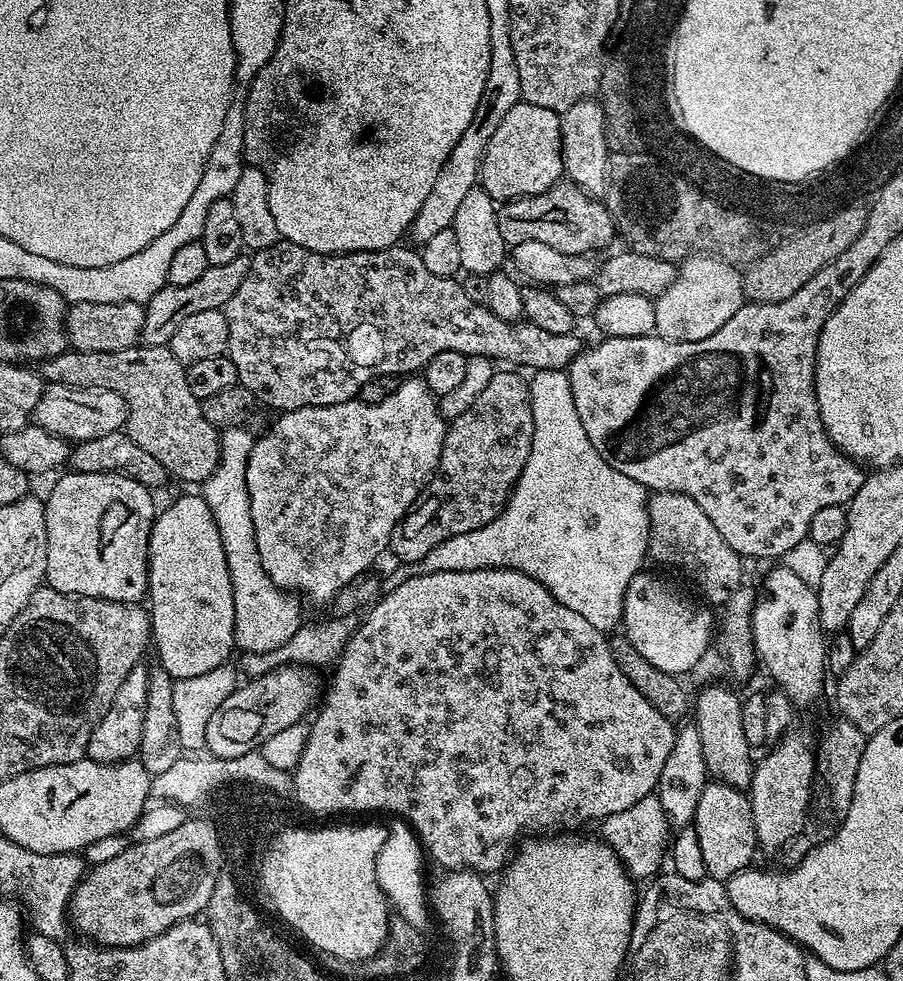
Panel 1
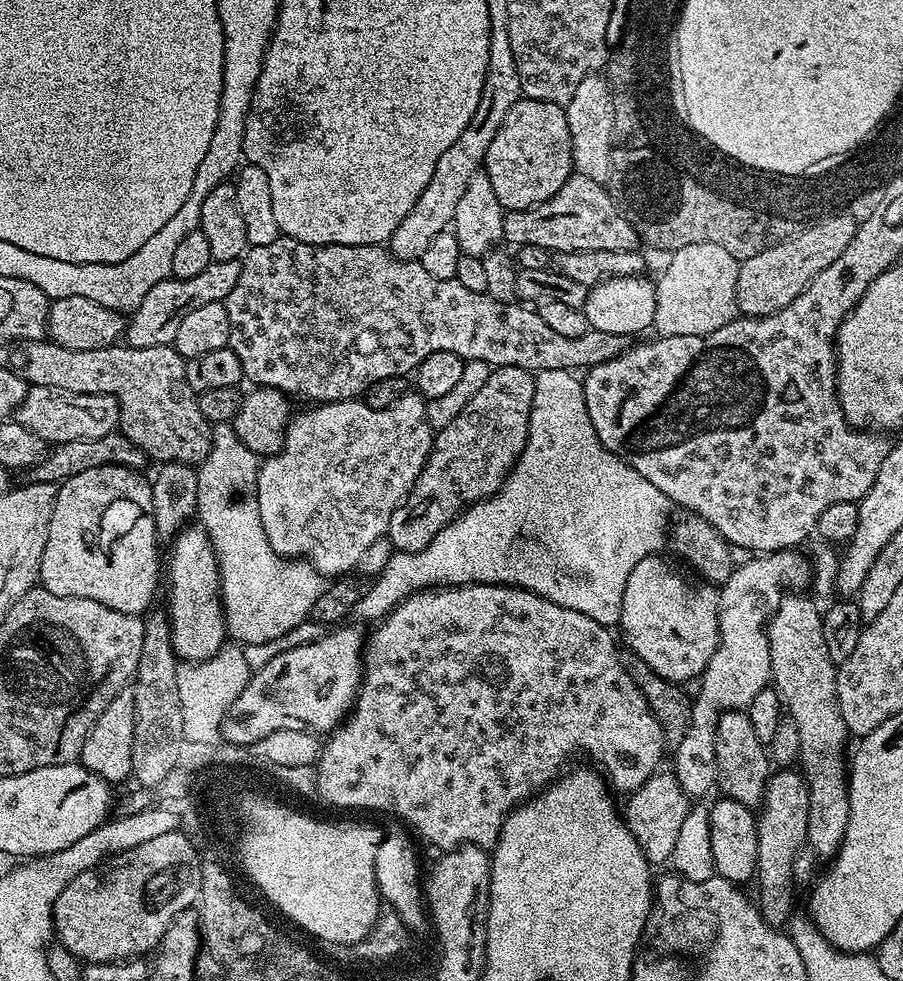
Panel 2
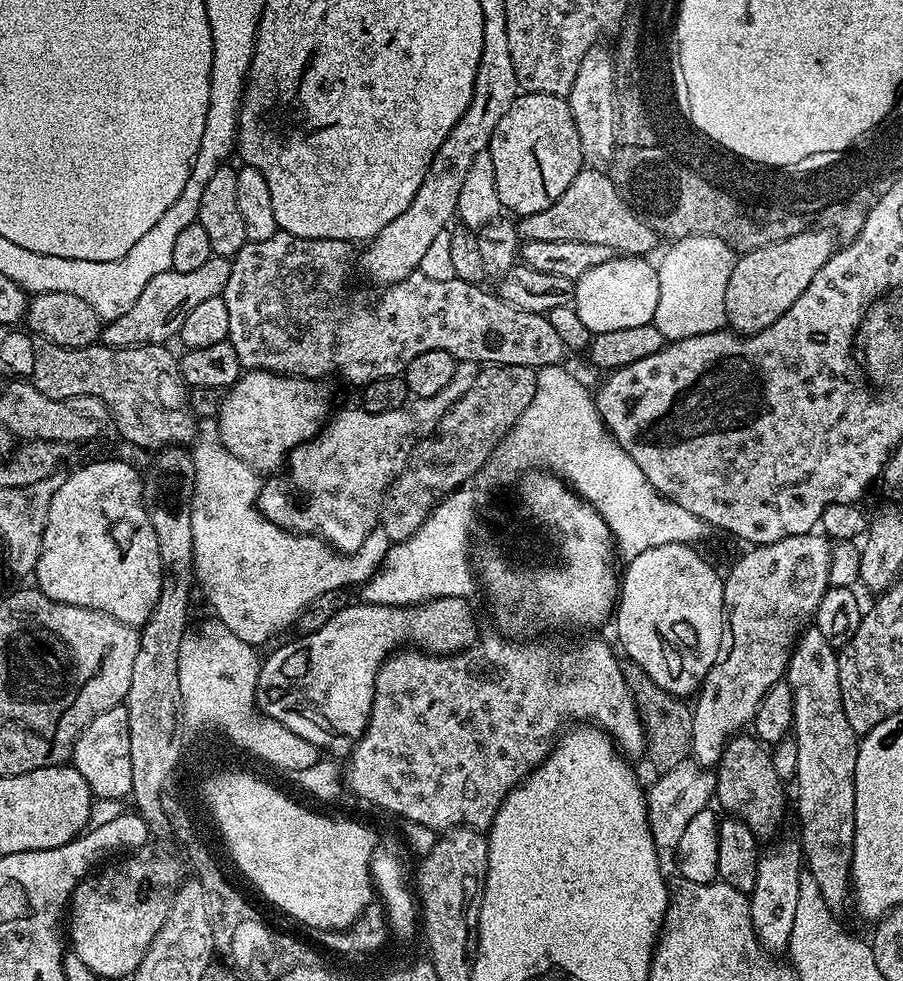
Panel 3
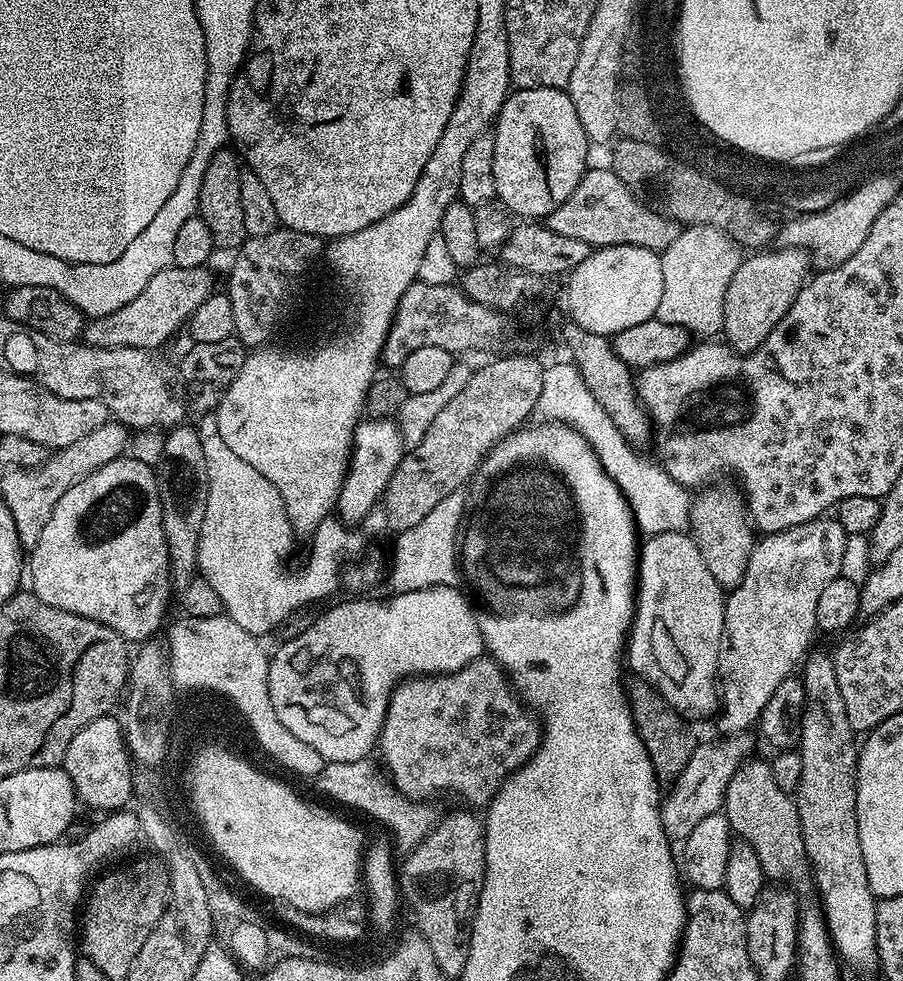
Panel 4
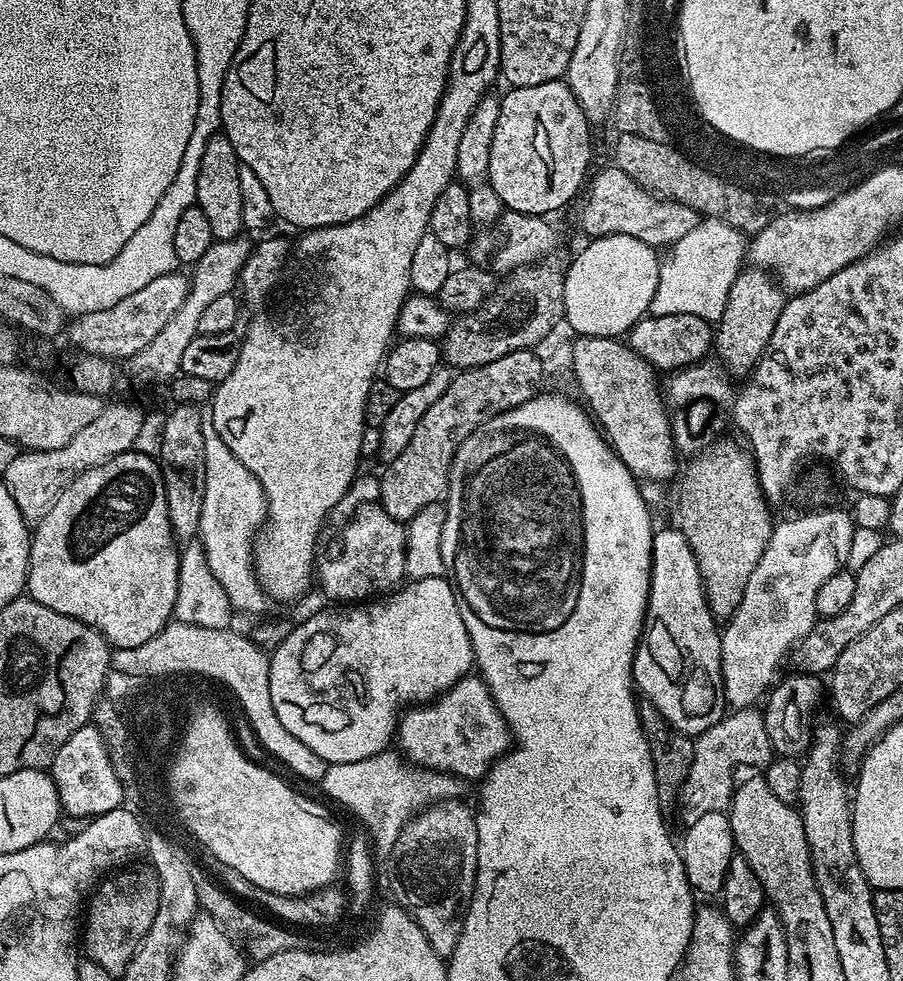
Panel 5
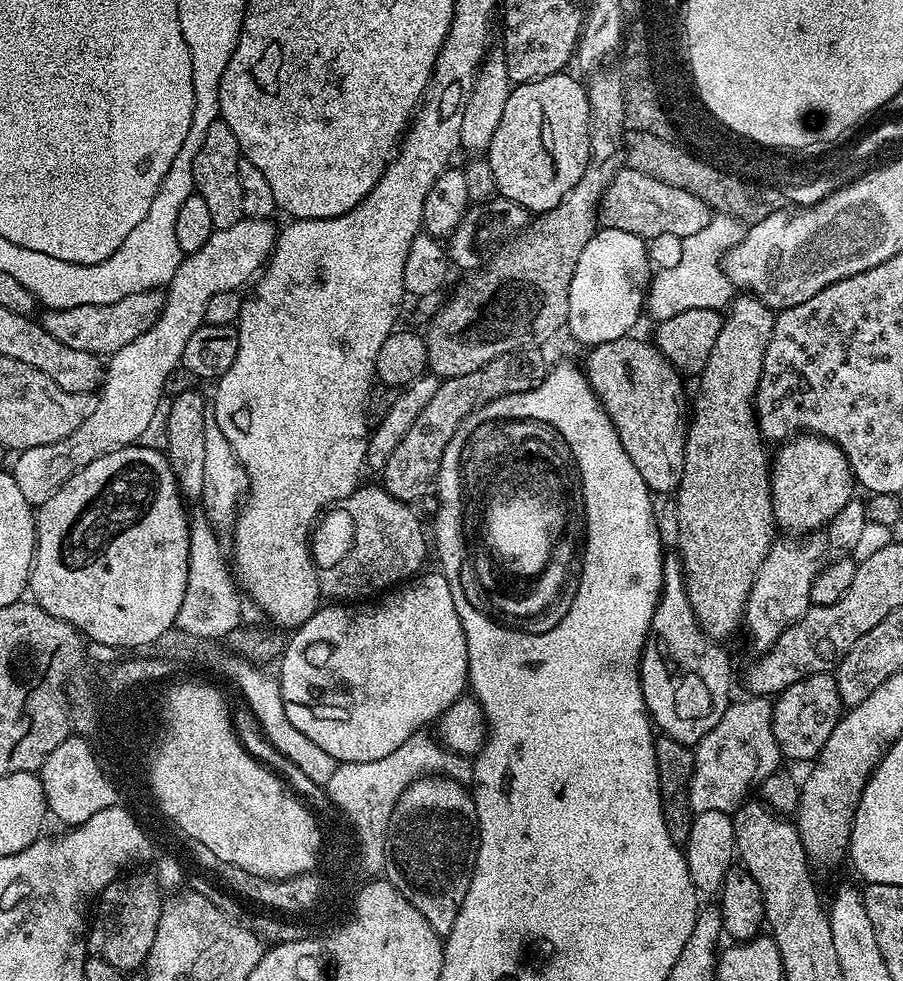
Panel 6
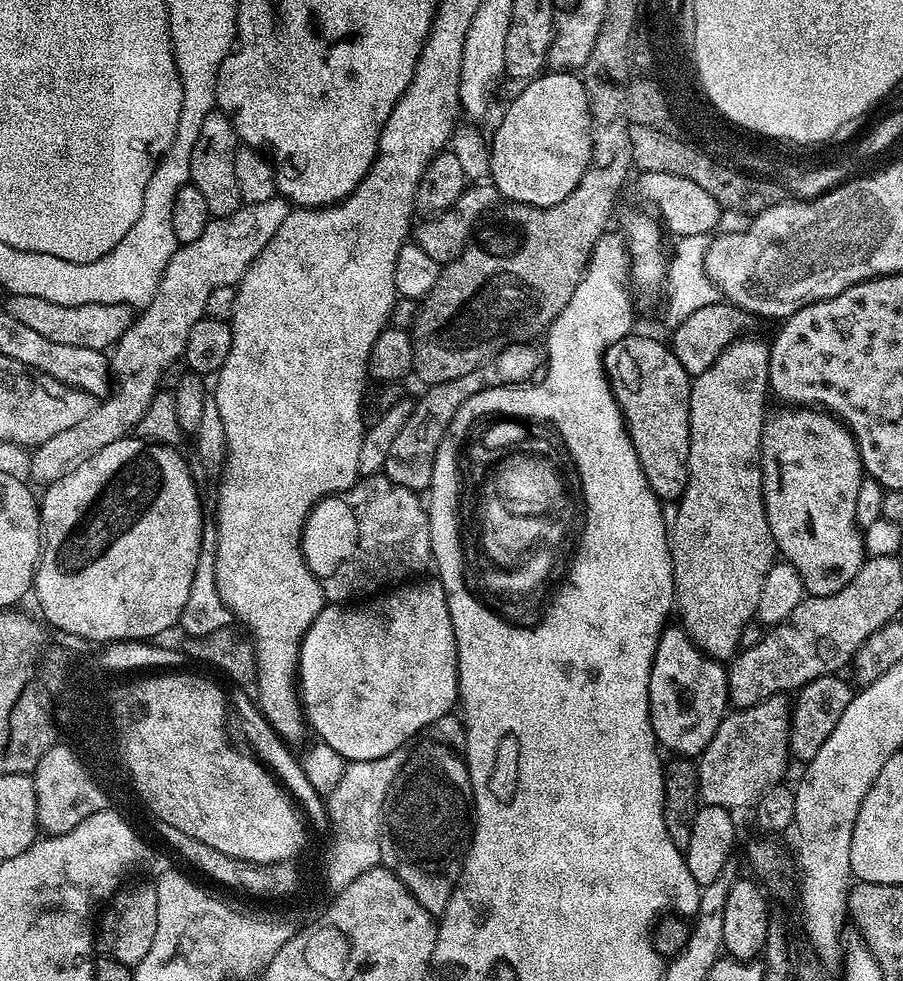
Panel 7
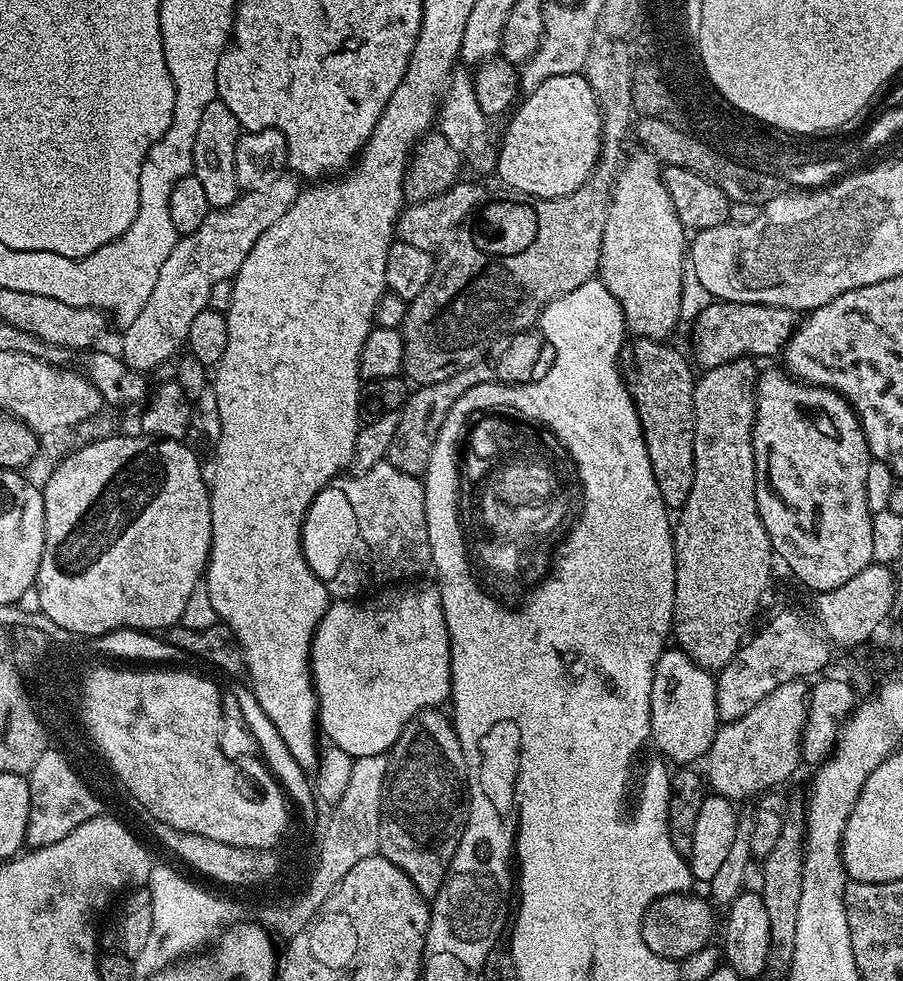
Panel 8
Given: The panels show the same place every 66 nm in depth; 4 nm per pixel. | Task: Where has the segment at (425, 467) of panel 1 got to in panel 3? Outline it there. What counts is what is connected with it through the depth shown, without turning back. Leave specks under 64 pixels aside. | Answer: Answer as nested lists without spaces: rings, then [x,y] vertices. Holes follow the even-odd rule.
[[[356,406],[335,416],[290,454],[286,468],[289,481],[272,480],[263,485],[261,508],[281,528],[318,536],[337,552],[347,554],[358,551],[366,534],[379,525],[388,488],[412,456],[414,425],[404,410],[371,413]],[[292,488],[304,495],[301,504],[298,497],[292,496]]]

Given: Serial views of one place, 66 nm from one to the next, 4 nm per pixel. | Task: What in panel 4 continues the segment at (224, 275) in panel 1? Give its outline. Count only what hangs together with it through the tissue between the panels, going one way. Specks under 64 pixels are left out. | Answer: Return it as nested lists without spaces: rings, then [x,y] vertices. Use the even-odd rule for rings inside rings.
[[[171,267],[154,274],[150,282],[146,282],[142,294],[131,302],[126,302],[114,314],[93,316],[87,321],[82,333],[83,343],[95,348],[146,348],[160,350],[160,347],[187,325],[188,319],[202,306],[207,296],[214,291],[212,276],[207,267],[178,268]]]

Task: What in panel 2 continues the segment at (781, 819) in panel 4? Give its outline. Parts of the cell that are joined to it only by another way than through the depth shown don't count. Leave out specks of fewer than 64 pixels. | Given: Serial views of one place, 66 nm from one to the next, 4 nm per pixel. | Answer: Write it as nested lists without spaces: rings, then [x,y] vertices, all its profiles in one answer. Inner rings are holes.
[[[747,711],[720,713],[720,721],[716,723],[716,788],[727,799],[742,802],[742,806],[753,810],[764,803],[764,791],[770,775],[770,757],[765,741],[754,734],[750,726]]]

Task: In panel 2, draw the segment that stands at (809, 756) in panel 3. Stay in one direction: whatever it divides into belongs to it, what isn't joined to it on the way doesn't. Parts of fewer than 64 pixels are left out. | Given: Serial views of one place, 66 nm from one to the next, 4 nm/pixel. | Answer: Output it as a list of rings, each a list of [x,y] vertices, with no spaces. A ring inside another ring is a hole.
[[[788,594],[785,595],[783,602],[778,606],[778,610],[768,621],[768,645],[772,651],[772,679],[777,692],[780,694],[783,707],[786,709],[787,715],[798,726],[798,742],[800,743],[800,758],[798,761],[799,771],[802,773],[804,780],[808,783],[808,802],[810,804],[810,818],[808,819],[808,843],[807,847],[815,848],[817,857],[827,858],[835,857],[836,852],[842,846],[842,838],[846,834],[846,822],[850,818],[850,798],[848,797],[848,774],[850,771],[849,761],[844,760],[844,747],[850,741],[850,733],[846,722],[842,718],[842,710],[838,706],[838,690],[836,689],[836,669],[837,665],[830,658],[830,650],[826,650],[826,634],[824,633],[824,617],[821,609],[816,609],[816,604],[812,600],[807,600],[804,594]]]

